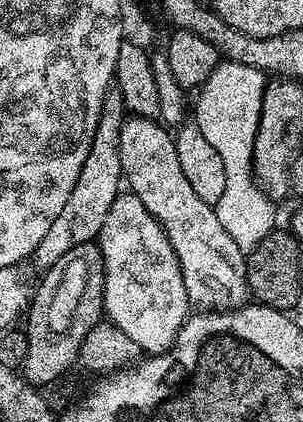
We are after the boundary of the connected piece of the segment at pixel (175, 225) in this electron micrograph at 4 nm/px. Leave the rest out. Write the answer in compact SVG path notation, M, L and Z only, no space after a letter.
M136 115L128 116L120 127L120 167L126 188L135 193L137 199L141 199L141 203L145 203L145 207L165 231L179 260L188 302L194 308L196 305L199 308L196 310L199 311L236 311L248 304L245 253L237 247L233 235L229 235L229 232L225 231L225 227L221 225L215 213L215 206L205 203L193 191L192 184L181 169L174 136L158 120Z

